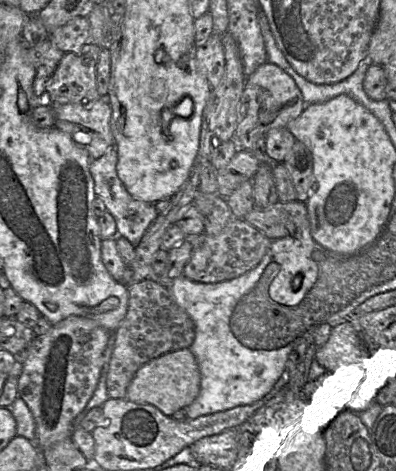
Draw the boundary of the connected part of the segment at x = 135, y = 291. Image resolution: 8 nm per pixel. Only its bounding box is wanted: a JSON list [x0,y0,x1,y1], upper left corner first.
[106,280,195,400]

